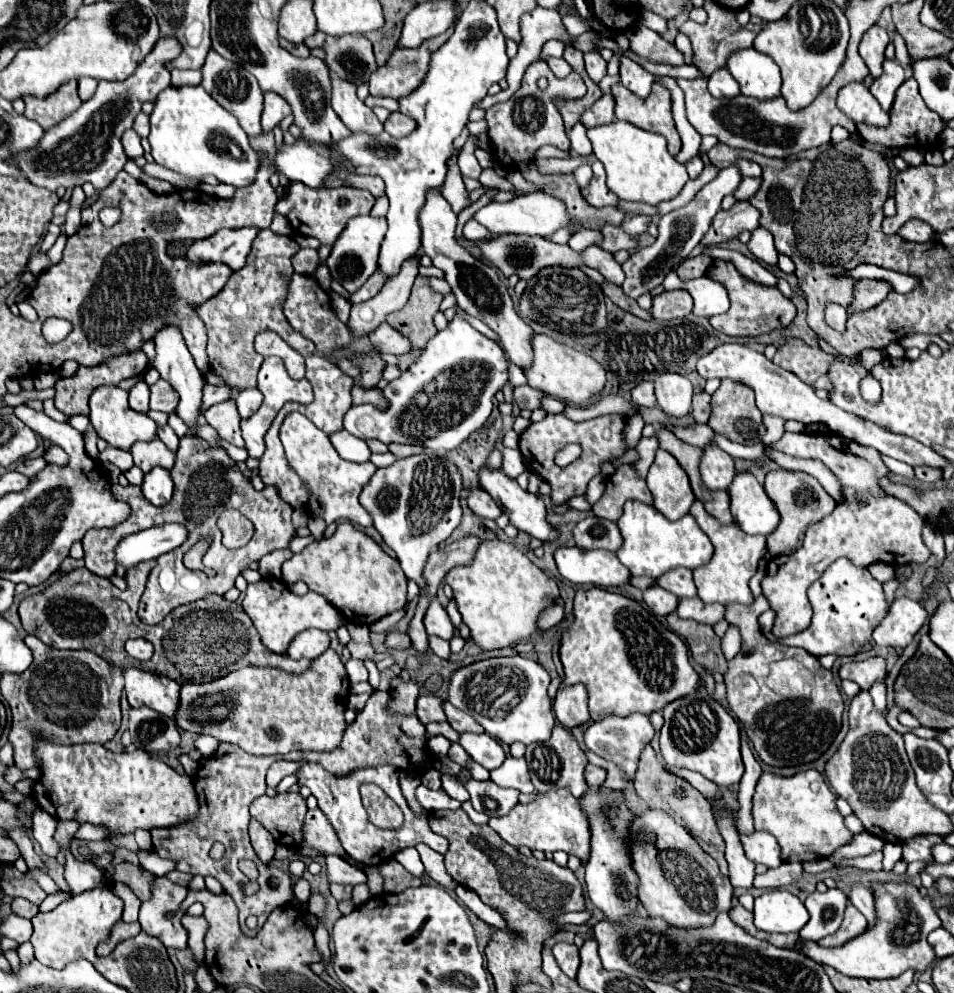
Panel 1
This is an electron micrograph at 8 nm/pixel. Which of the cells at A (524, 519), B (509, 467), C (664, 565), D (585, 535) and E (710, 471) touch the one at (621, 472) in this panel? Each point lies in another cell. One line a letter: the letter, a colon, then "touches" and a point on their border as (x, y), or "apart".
A: apart
B: apart
C: touches (628, 501)
D: touches (603, 518)
E: apart

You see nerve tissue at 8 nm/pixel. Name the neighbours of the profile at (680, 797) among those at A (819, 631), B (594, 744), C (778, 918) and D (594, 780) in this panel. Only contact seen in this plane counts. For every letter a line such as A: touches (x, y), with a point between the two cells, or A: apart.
A: apart
B: touches (638, 761)
C: apart
D: apart

